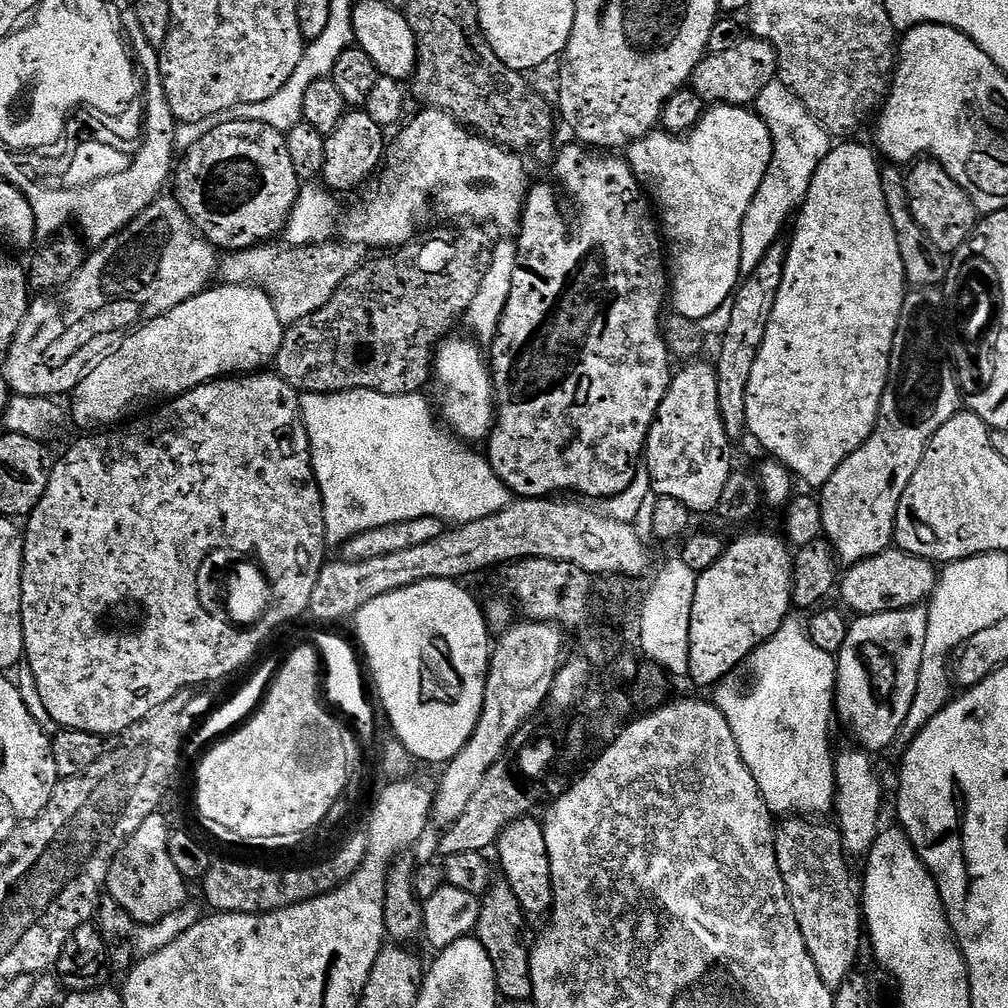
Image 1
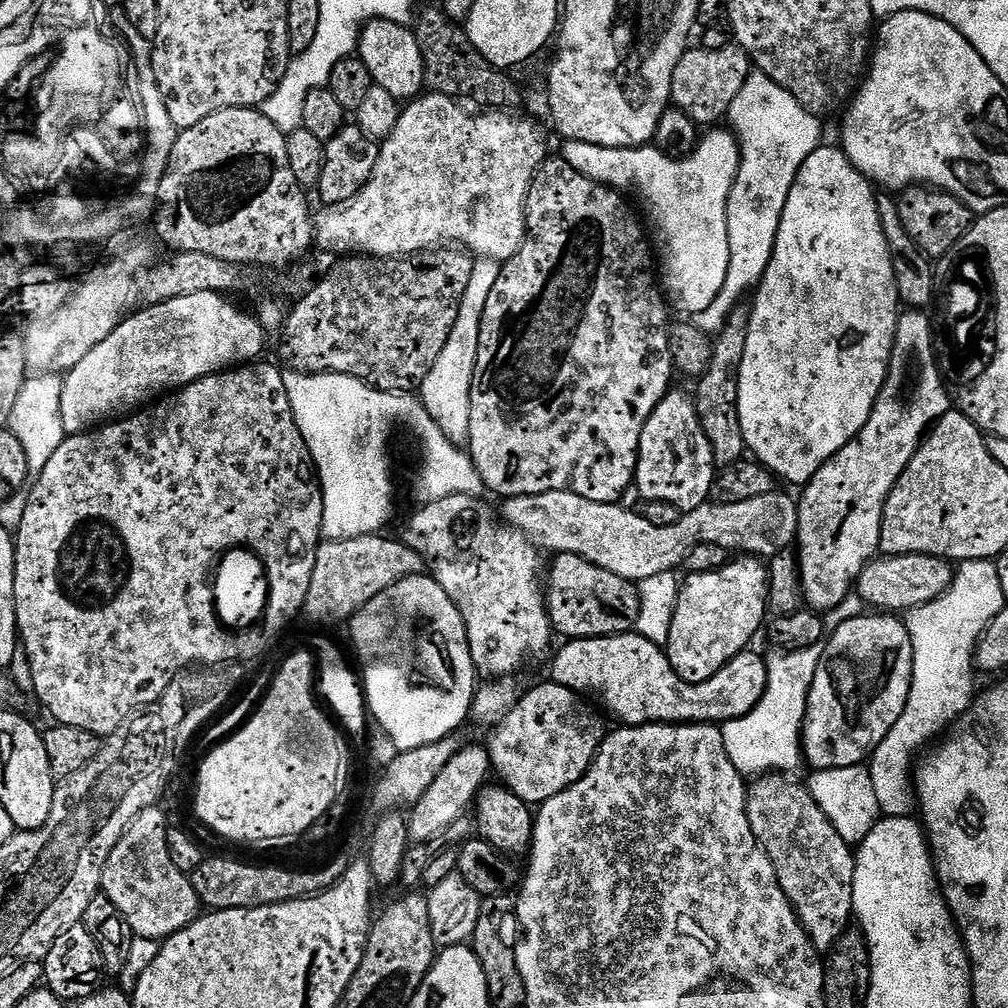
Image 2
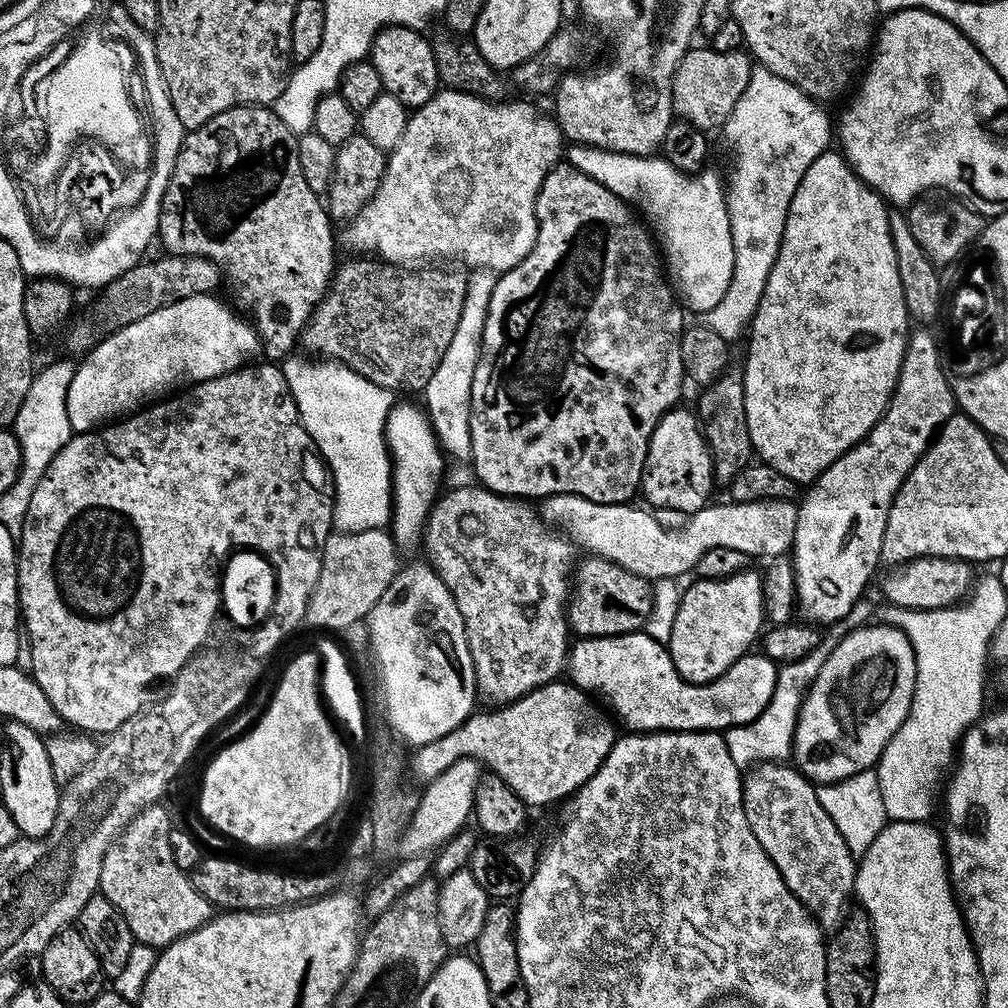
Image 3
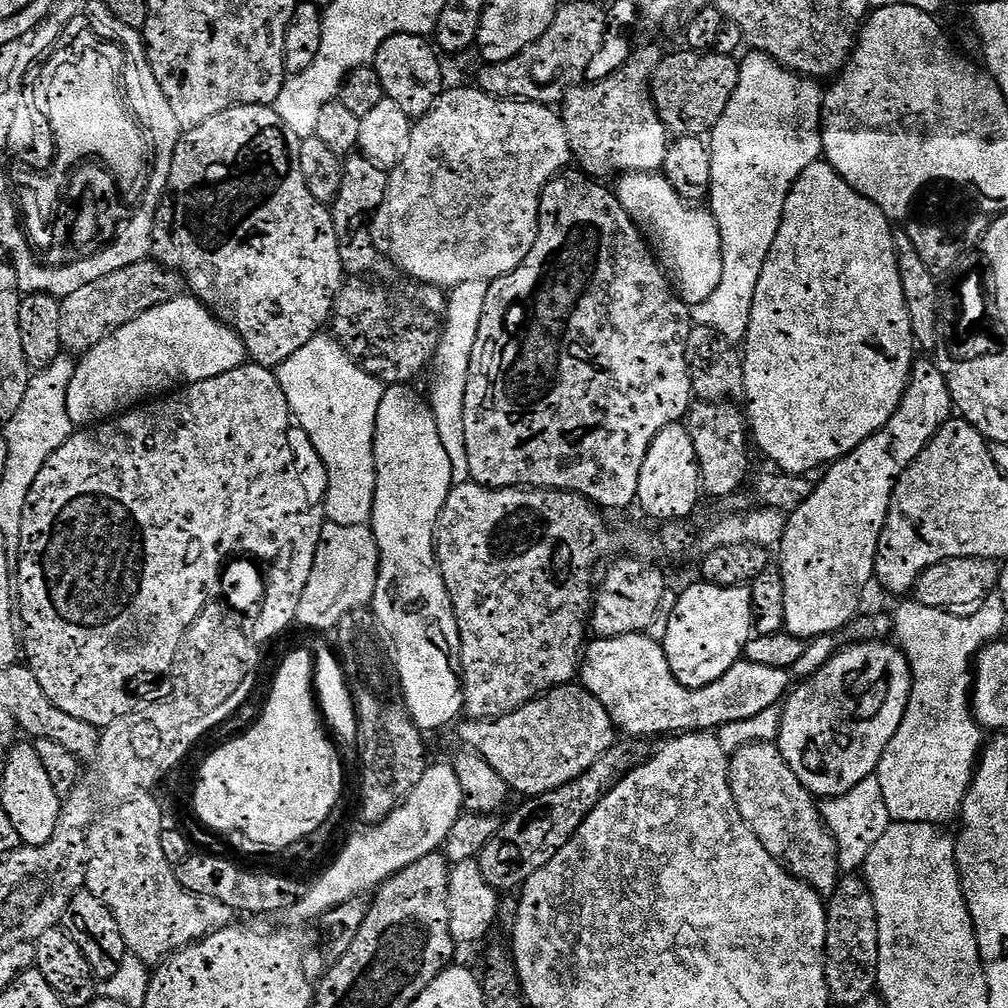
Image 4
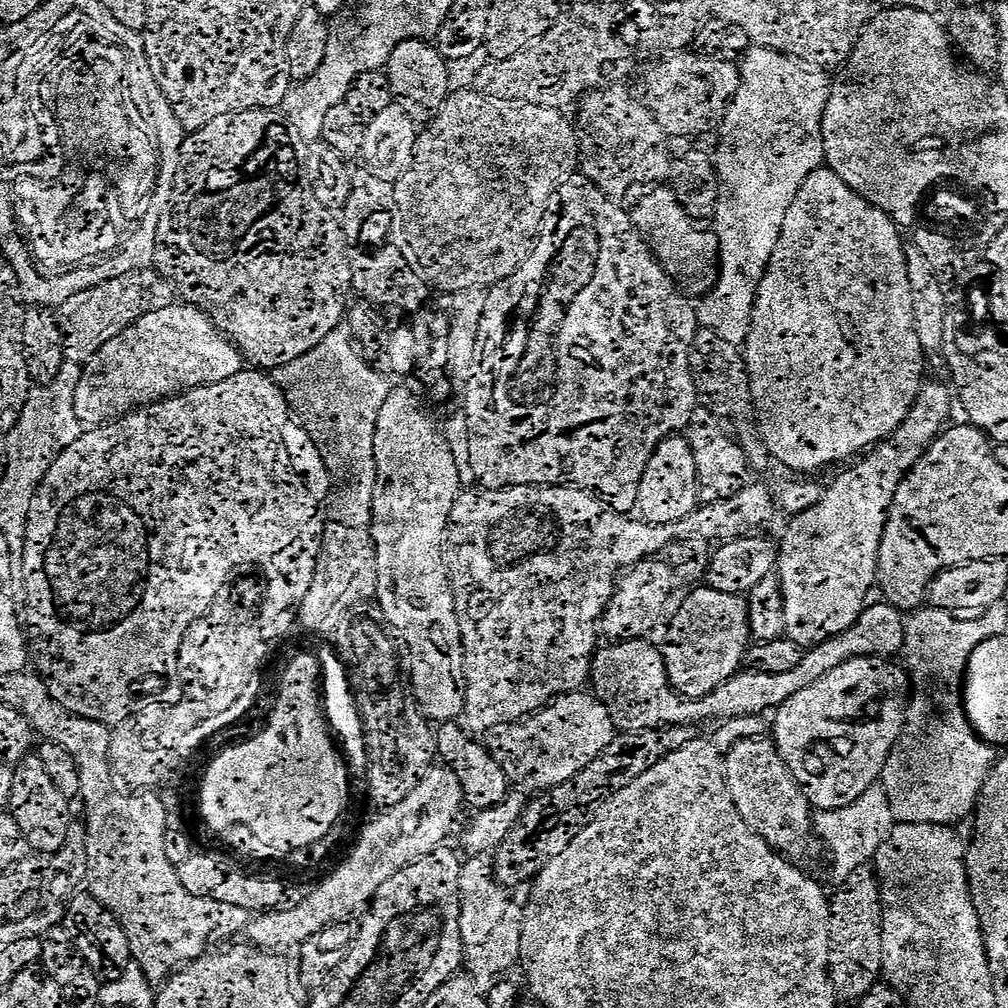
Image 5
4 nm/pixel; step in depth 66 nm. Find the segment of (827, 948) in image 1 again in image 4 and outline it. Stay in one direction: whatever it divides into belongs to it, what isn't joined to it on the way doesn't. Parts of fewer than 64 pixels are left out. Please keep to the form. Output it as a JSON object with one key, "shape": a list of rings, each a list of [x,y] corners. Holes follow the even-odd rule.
{"shape":[[[755,742],[737,749],[730,760],[730,783],[742,818],[770,855],[814,891],[835,893],[842,881],[840,848],[821,819],[817,797],[802,786],[779,747],[775,743]]]}

